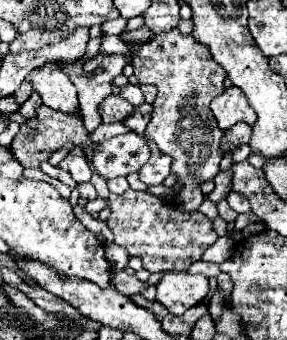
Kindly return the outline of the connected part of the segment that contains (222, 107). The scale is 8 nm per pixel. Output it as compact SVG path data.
M229 87L223 91L223 95L215 97L211 101L211 111L217 119L217 125L227 131L239 121L245 121L247 125L253 125L257 121L257 115L249 107L245 95L241 93L239 87Z

